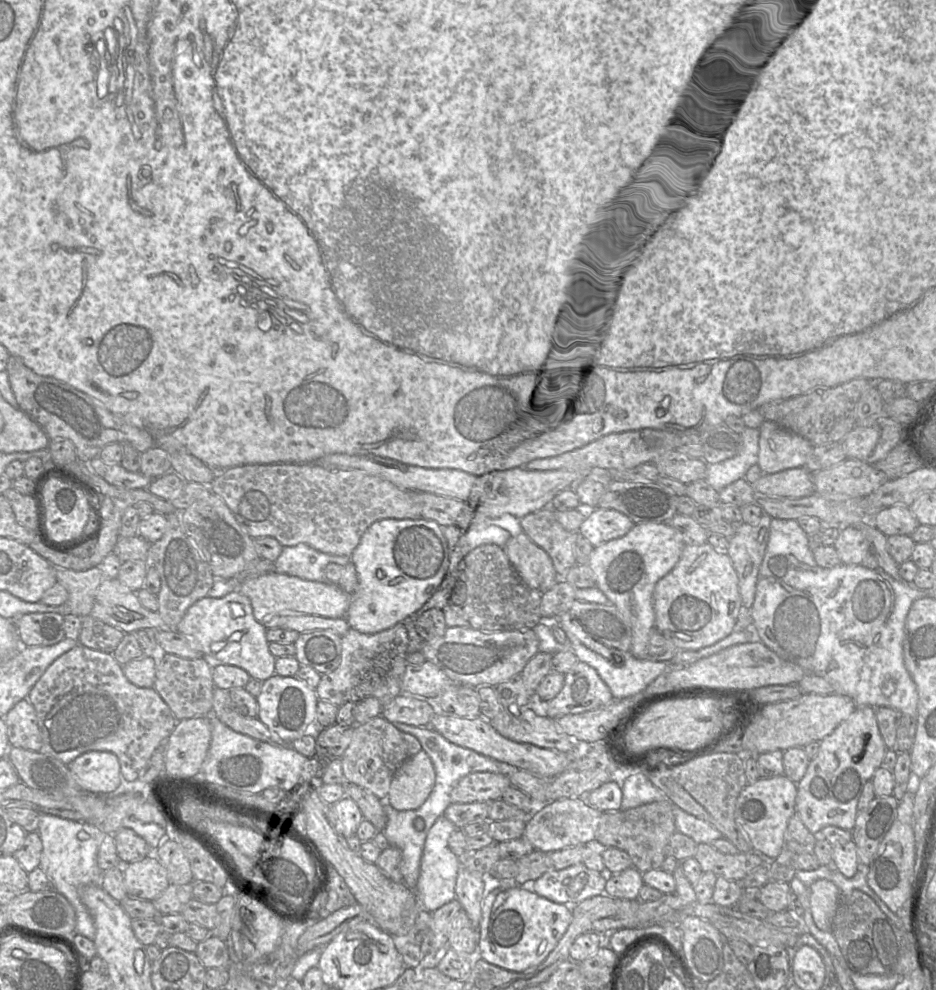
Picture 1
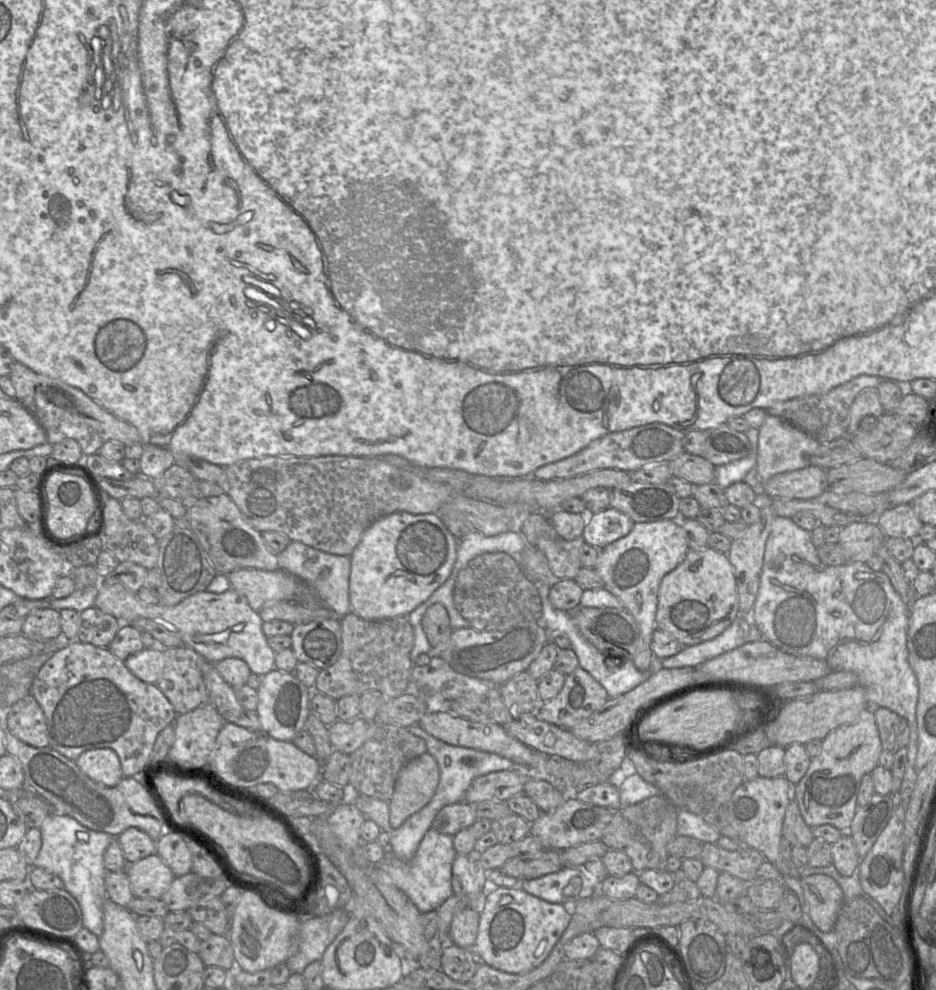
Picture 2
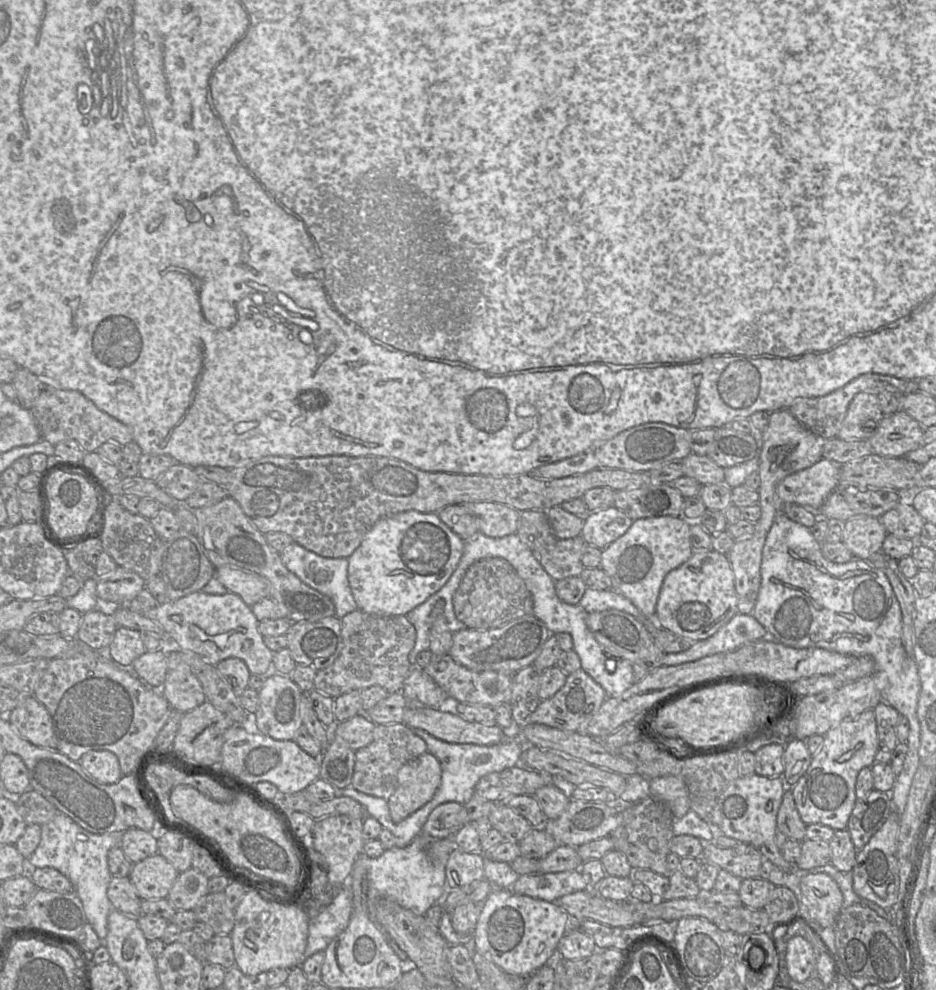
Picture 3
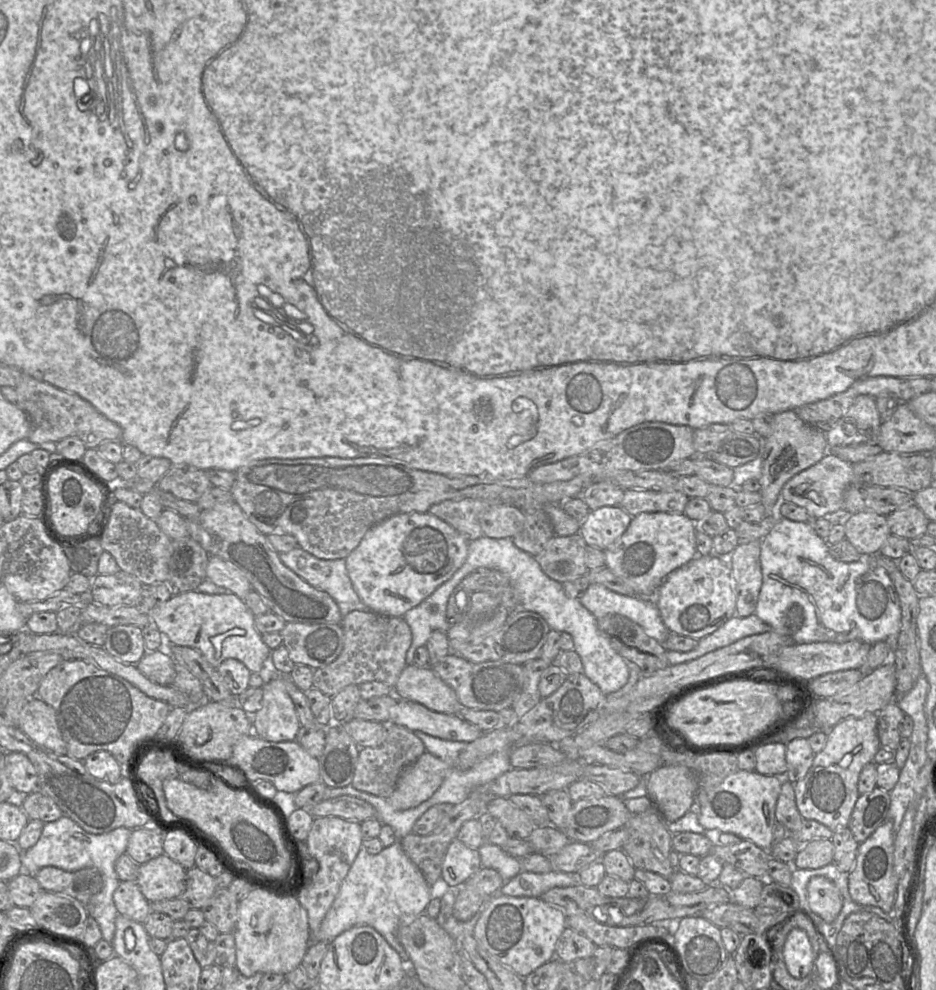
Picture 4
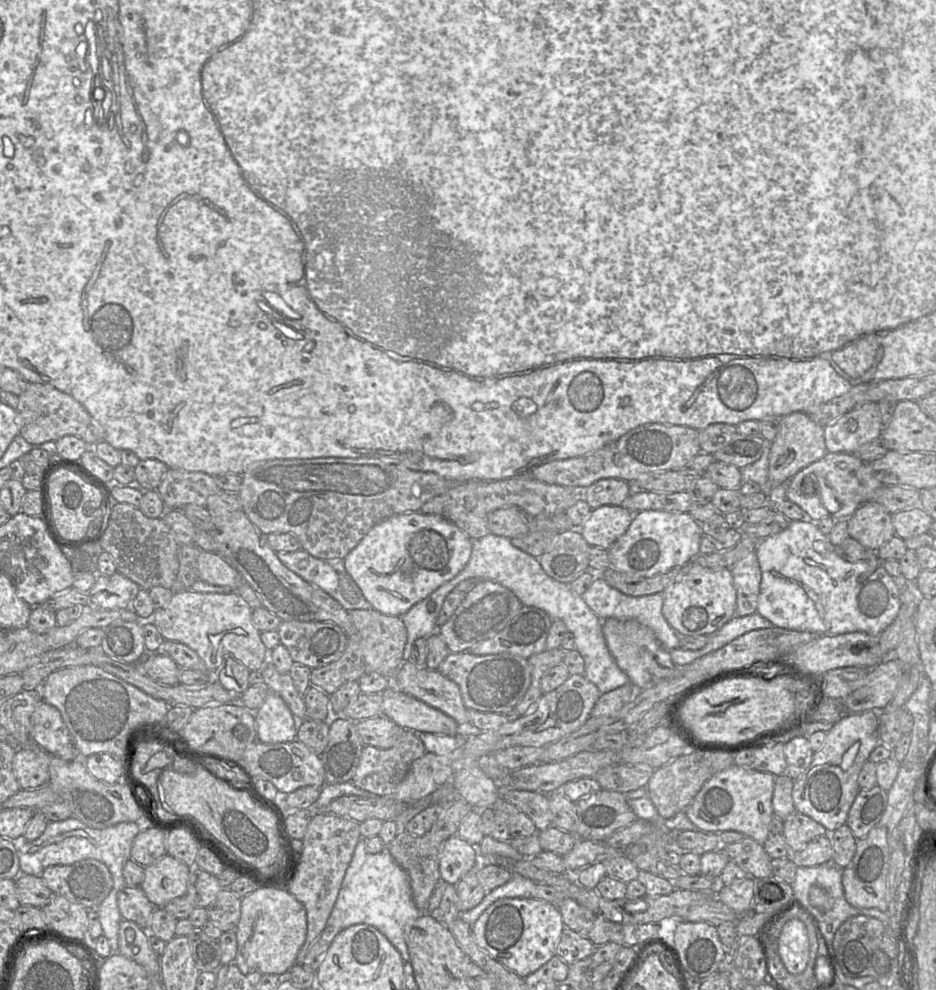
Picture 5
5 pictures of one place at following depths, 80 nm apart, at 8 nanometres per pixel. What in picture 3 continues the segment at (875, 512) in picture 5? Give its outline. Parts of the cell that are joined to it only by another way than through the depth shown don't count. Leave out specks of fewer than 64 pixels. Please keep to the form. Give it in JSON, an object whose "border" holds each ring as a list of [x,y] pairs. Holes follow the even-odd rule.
{"border":[[[859,515],[843,523],[842,542],[855,558],[868,560],[874,553],[882,551],[887,534],[880,518]]]}

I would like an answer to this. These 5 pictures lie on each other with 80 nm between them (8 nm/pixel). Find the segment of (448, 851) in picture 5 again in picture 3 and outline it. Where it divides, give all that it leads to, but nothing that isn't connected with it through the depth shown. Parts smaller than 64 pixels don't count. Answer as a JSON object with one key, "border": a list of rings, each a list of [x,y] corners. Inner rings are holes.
{"border":[[[455,847],[446,864],[446,881],[450,888],[457,889],[484,877],[484,854],[467,853]]]}

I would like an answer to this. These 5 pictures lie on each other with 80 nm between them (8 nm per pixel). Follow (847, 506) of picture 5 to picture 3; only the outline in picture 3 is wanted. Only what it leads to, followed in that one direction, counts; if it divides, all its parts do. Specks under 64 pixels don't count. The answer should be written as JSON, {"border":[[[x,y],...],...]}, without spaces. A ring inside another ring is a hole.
{"border":[[[821,458],[812,466],[788,475],[776,487],[779,502],[797,504],[817,512],[839,484],[841,465]]]}

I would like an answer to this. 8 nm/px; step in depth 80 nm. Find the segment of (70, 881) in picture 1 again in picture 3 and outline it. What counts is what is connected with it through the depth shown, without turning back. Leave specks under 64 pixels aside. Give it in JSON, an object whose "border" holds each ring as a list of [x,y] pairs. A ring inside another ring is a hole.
{"border":[[[57,812],[50,821],[41,825],[40,842],[27,859],[28,867],[55,868],[71,881],[75,893],[82,901],[87,921],[101,940],[104,940],[108,934],[108,916],[113,909],[107,895],[112,878],[108,866],[108,852],[114,846],[120,846],[122,834],[123,832],[94,834],[64,813]]]}

